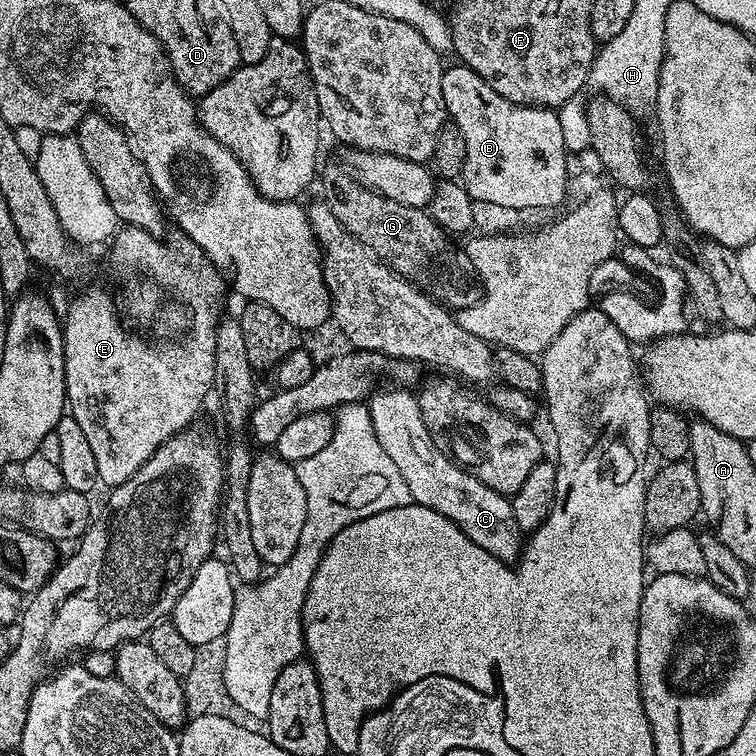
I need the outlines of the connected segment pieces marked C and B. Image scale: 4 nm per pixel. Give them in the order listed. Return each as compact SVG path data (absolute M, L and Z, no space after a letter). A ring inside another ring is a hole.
M391 387L385 392L376 390L371 393L367 401L368 413L378 446L382 446L394 466L402 470L402 478L406 486L410 486L413 501L450 518L450 522L457 524L474 546L482 546L486 554L494 554L494 558L503 564L515 565L522 556L522 533L518 522L514 522L511 499L498 490L490 490L486 482L478 482L474 474L457 464L448 453L438 450L430 438L430 430L426 430L426 422L422 422L416 396L408 393L411 391L407 387Z
M462 62L456 63L454 68L445 67L442 74L442 98L446 102L446 110L450 117L451 123L458 126L458 130L462 130L462 138L466 138L466 166L462 183L467 190L469 197L477 204L493 204L496 208L556 208L564 200L564 195L568 192L570 179L566 172L566 156L568 149L562 142L562 122L560 121L559 111L551 108L538 108L531 104L515 104L506 98L502 98L502 94L498 94L498 90L494 90L489 86L483 78L474 70L467 68Z

